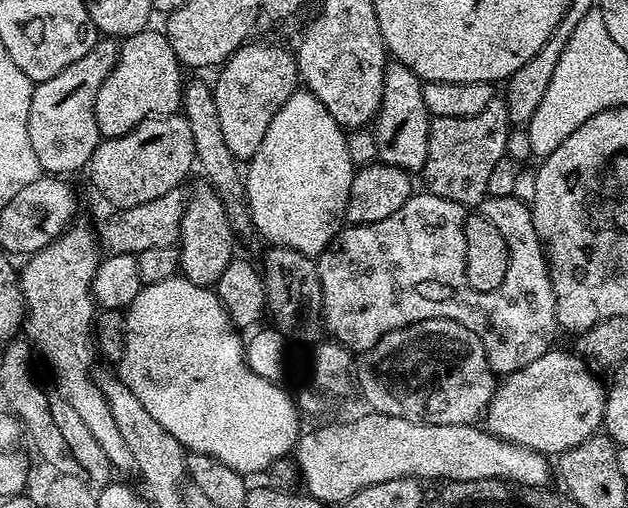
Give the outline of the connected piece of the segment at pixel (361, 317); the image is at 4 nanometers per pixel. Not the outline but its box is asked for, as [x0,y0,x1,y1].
[318,191,557,375]

